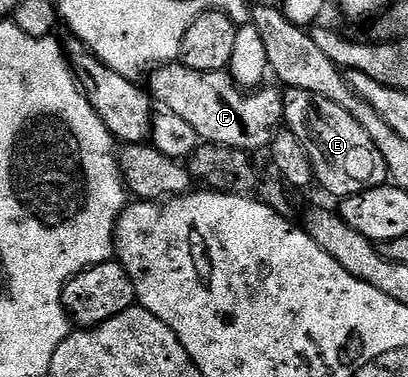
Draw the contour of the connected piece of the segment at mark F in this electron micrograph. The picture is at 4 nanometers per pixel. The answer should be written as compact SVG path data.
M179 61L170 62L147 75L146 89L163 109L182 116L201 140L230 148L265 149L284 120L284 96L279 89L243 89L224 70L191 70Z

